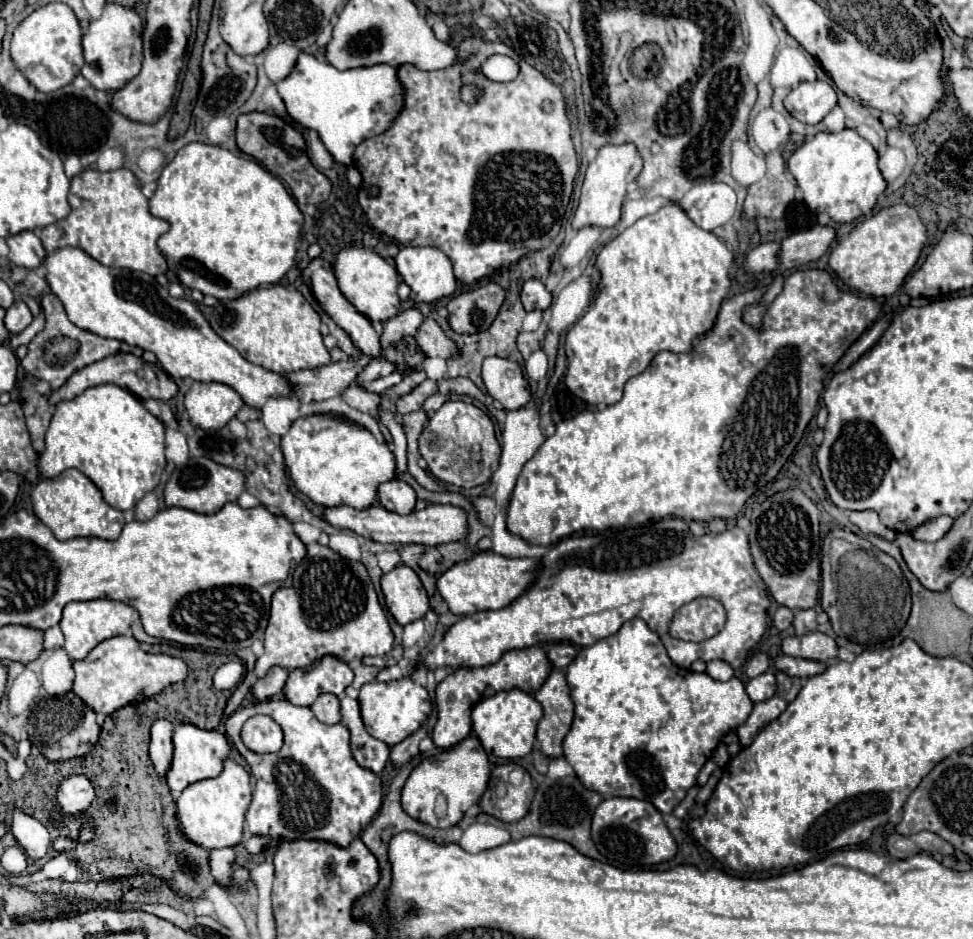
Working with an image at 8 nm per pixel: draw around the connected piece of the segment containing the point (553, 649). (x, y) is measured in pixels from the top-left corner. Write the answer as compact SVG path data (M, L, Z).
M549 644L547 646L547 658L553 668L567 668L569 662L573 662L577 650L571 644Z

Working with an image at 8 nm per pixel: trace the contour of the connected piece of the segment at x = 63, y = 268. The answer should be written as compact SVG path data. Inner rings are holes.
M73 246L49 252L43 266L47 268L47 284L51 292L63 302L65 312L75 326L103 338L151 350L163 370L175 380L191 378L197 382L227 384L241 394L245 404L253 408L261 408L267 398L289 396L285 394L281 374L247 362L231 344L213 332L193 302L169 296L167 288L153 276L103 266L87 252Z

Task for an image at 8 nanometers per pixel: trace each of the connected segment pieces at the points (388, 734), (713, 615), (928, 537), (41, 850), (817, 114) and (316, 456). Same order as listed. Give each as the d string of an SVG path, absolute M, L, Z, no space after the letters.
M401 678L393 682L367 682L361 686L359 692L359 706L361 718L367 732L385 742L387 746L395 746L407 736L411 736L419 726L425 722L427 714L431 712L431 700L423 686L417 686L411 678Z
M697 598L681 606L671 621L669 633L684 641L701 642L725 626L725 608L715 598Z
M941 516L941 518L933 518L925 524L921 524L915 532L913 532L913 538L915 540L923 540L923 542L935 542L935 540L941 540L949 528L953 526L953 518L949 516Z
M15 808L15 812L13 812L11 834L13 834L15 842L25 850L25 854L35 860L43 858L51 846L49 830L39 820L27 816L19 808Z
M823 80L801 82L785 98L785 108L805 124L819 124L837 106L833 86Z
M311 414L293 422L281 438L285 466L295 486L315 504L365 510L377 500L377 488L395 478L395 454L365 426L337 414Z

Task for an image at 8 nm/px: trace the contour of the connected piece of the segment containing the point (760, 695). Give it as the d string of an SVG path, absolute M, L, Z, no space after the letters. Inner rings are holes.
M767 670L765 674L759 674L757 678L751 678L745 686L751 702L763 702L769 700L775 690L777 690L777 682L775 682L775 672Z

